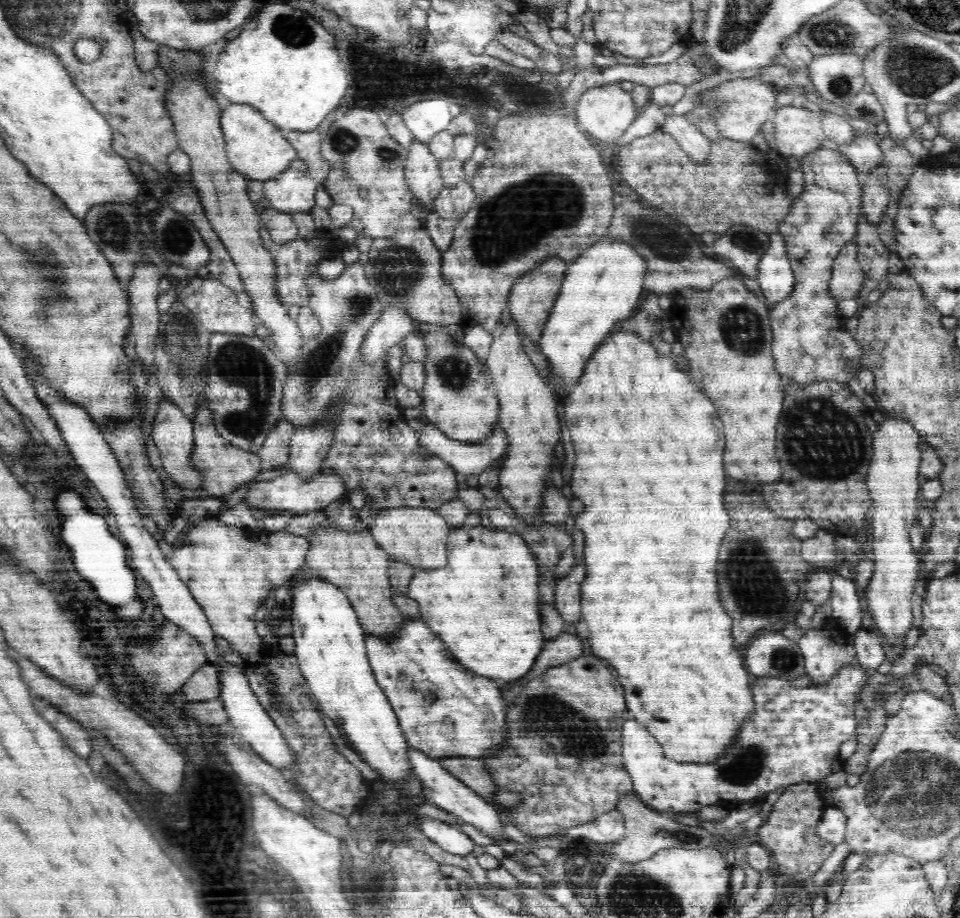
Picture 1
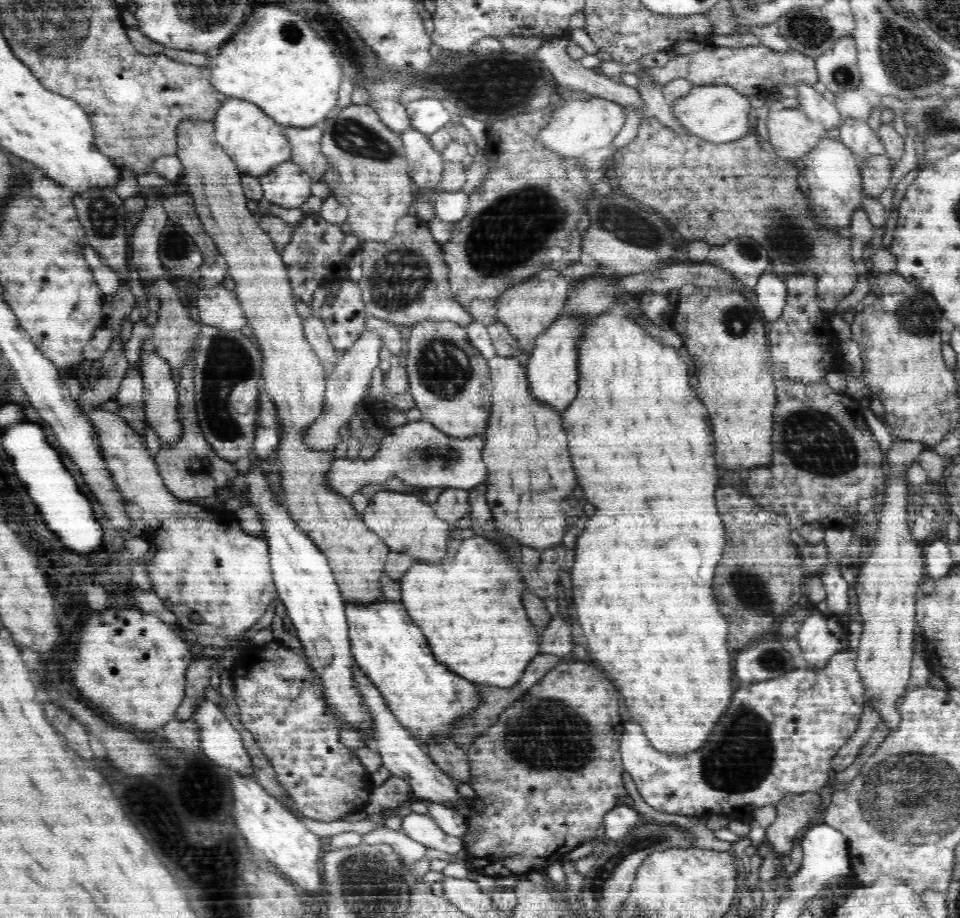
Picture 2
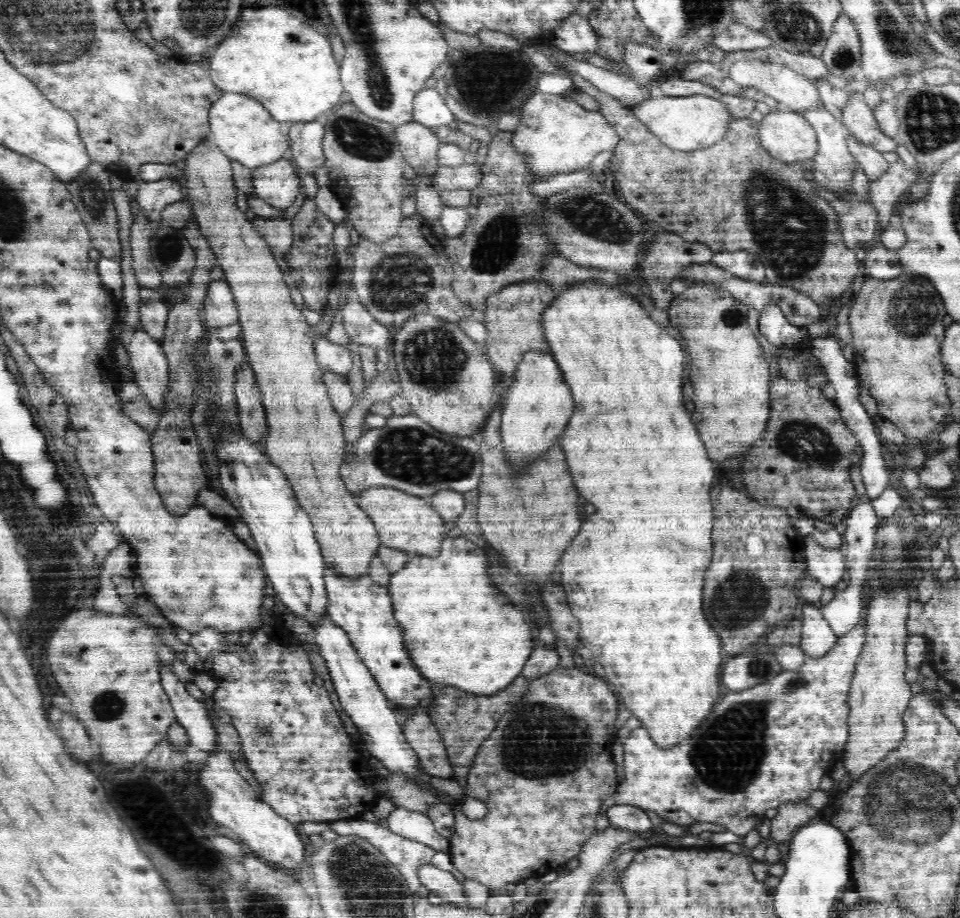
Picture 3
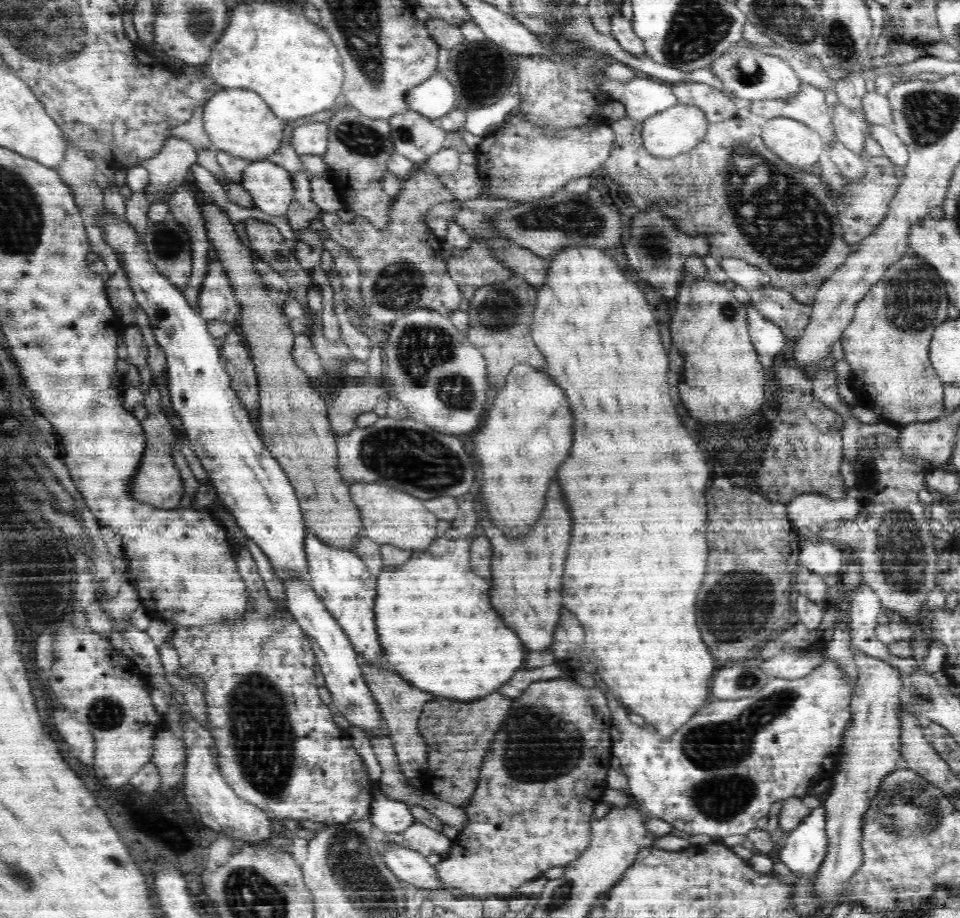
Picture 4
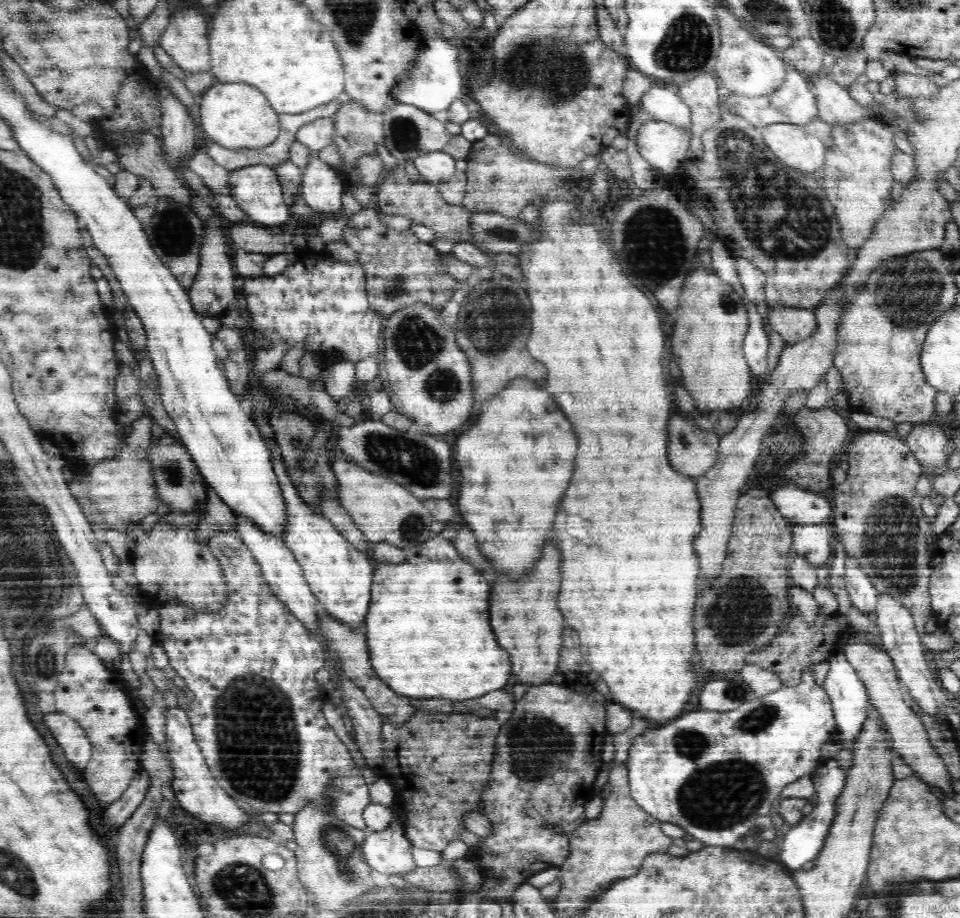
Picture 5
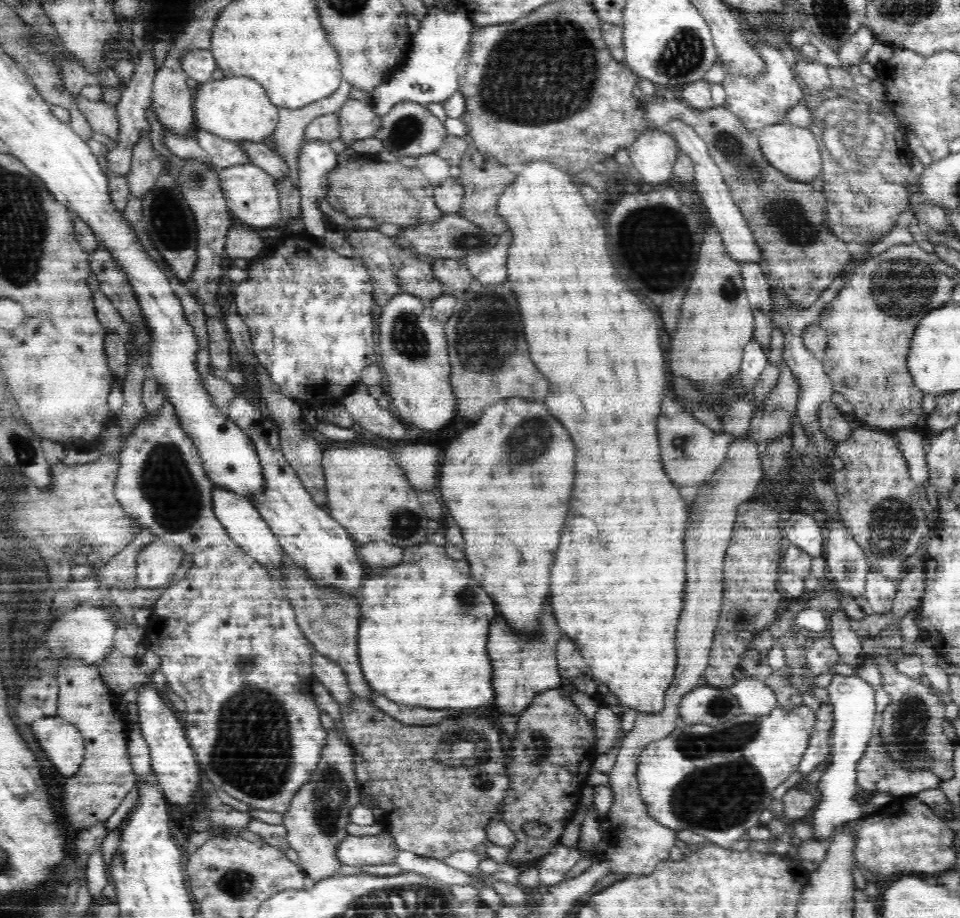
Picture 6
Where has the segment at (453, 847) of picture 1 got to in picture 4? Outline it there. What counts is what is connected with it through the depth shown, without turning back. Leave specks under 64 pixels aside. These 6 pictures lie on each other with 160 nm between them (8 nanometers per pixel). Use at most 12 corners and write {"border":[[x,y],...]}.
{"border":[[376,783],[370,822],[404,832],[416,819],[407,803],[386,797]]}

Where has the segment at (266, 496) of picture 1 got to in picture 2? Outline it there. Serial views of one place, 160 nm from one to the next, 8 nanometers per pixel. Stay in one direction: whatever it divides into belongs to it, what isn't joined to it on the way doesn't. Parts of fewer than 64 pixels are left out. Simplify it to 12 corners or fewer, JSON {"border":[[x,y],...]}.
{"border":[[417,415],[381,451],[333,460],[326,486],[350,499],[398,478],[436,490],[487,480],[482,438]]}

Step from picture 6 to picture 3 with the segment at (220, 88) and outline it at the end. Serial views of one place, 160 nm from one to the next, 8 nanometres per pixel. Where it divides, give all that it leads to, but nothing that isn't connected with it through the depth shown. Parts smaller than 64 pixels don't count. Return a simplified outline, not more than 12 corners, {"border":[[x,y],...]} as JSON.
{"border":[[224,93],[208,138],[256,170],[288,153],[280,123],[250,96]]}

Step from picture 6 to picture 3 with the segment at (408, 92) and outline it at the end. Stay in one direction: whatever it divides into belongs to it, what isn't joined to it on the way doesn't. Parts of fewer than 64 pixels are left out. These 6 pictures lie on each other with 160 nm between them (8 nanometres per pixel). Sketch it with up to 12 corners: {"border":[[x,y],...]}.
{"border":[[420,90],[414,121],[434,129],[454,122],[444,98]]}

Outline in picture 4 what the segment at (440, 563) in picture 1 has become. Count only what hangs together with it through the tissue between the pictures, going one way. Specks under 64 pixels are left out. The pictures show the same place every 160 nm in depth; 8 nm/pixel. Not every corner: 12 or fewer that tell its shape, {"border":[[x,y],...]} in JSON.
{"border":[[354,483],[367,540],[424,551],[439,518],[424,501]]}

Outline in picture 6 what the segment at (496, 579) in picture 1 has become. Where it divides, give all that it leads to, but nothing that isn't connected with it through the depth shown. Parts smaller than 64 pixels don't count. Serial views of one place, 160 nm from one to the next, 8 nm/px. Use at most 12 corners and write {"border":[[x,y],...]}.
{"border":[[428,541],[366,577],[358,656],[396,704],[490,702],[497,612]]}

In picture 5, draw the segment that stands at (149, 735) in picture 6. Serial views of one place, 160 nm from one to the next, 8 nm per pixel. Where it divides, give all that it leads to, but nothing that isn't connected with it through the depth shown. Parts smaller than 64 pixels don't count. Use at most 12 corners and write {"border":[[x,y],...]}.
{"border":[[168,707],[164,747],[178,804],[202,822],[248,814],[214,778],[188,712]]}

